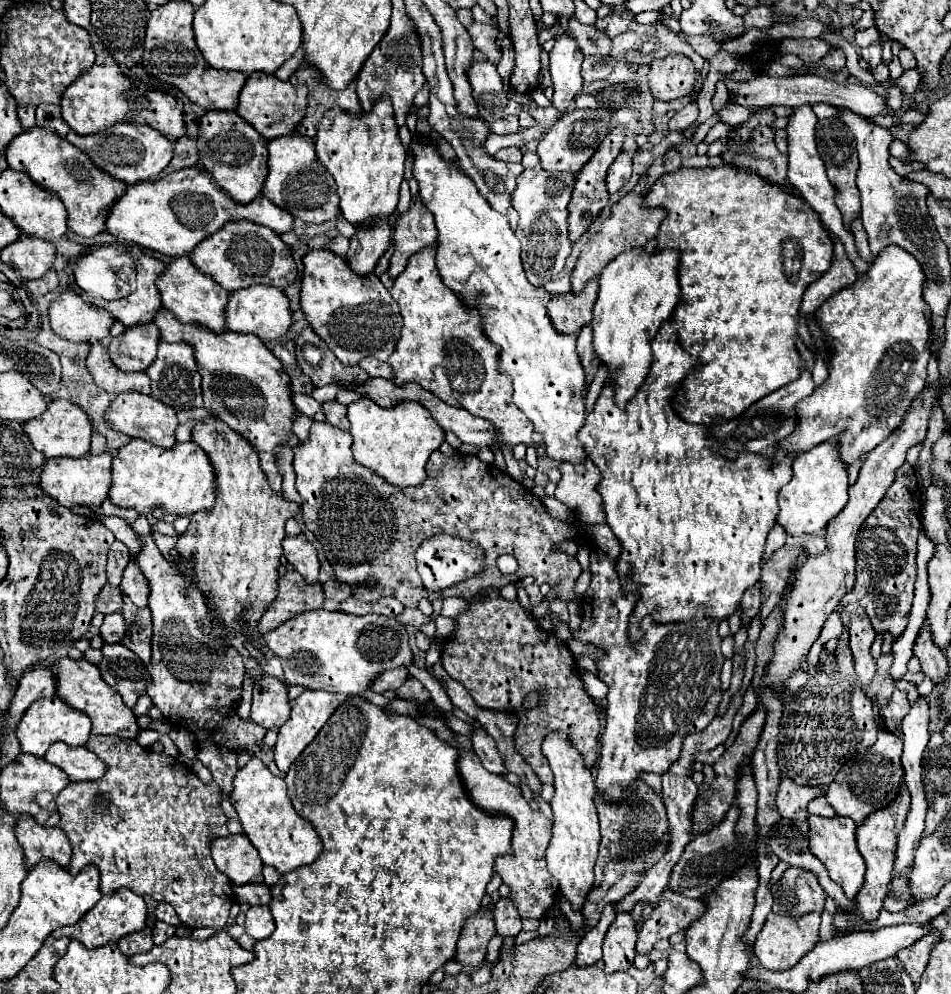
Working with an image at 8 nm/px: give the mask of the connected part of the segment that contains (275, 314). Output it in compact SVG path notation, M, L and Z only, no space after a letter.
M253 285L241 291L235 291L227 305L227 329L237 333L253 333L263 341L281 339L293 325L293 313L289 297L271 285Z

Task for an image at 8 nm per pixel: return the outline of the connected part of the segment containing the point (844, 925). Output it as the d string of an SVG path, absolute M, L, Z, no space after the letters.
M905 779L899 787L897 797L883 809L873 811L873 815L869 815L869 819L865 819L863 825L857 827L857 847L859 853L863 855L865 863L867 863L867 873L865 873L865 883L857 895L857 915L847 915L847 913L837 913L835 919L835 927L841 933L849 933L853 931L853 925L857 923L857 919L865 919L865 921L875 921L881 907L883 907L883 899L887 897L889 891L889 883L891 883L891 871L895 865L895 851L897 851L897 835L899 831L905 827L905 819L909 813L909 789L905 785Z

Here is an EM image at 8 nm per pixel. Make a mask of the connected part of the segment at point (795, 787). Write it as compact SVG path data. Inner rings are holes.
M781 777L779 789L777 789L777 809L781 817L787 817L791 821L805 821L807 819L807 803L821 795L821 787L811 785L799 785L793 779Z

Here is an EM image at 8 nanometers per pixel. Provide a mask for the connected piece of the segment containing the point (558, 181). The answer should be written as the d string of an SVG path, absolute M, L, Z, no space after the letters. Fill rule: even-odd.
M541 165L525 169L517 177L517 189L513 191L513 207L519 213L519 225L515 229L521 243L521 259L529 283L543 287L547 281L561 275L565 259L569 257L573 243L569 241L569 201L573 193L575 175L561 171L545 171Z

